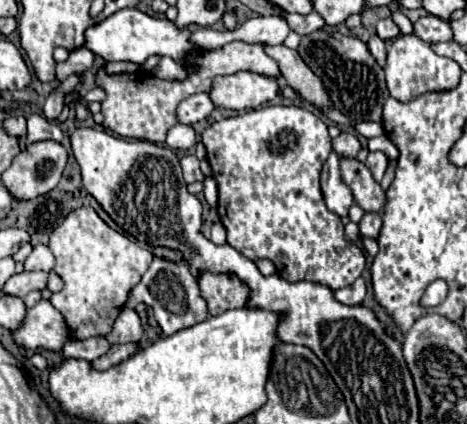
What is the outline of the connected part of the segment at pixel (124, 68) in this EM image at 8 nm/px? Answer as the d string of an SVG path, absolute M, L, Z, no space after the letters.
M109 62L107 64L107 72L109 74L121 74L121 72L137 72L141 70L139 64L133 64L133 62Z

